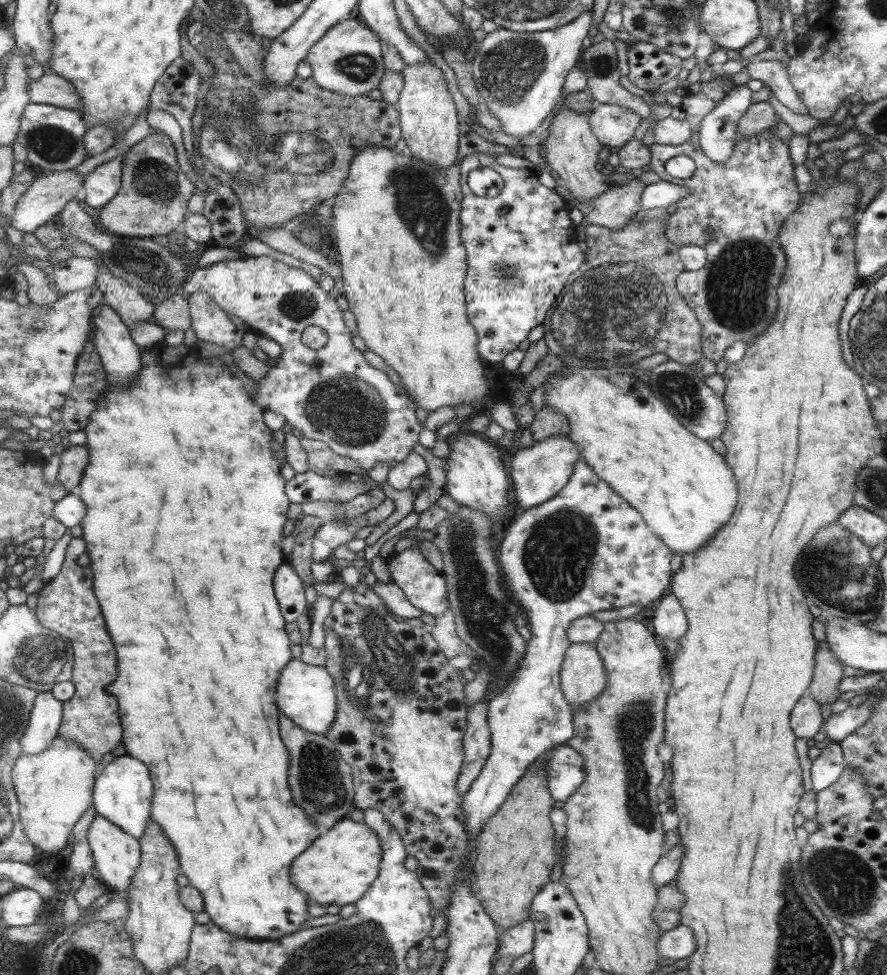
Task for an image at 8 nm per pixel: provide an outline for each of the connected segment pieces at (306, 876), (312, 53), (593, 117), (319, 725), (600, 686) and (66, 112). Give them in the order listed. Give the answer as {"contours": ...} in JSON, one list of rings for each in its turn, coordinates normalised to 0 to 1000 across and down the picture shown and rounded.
{"contours":[[[[392,839],[363,852],[352,868],[330,882],[327,896],[335,903],[335,911],[348,917],[348,925],[384,930],[401,926],[415,914],[427,896],[430,884],[431,870],[424,853],[409,843]]],[[[386,22],[372,29],[347,52],[344,62],[352,69],[349,78],[362,90],[389,98],[405,98],[427,89],[433,78],[433,63],[430,41],[416,28],[400,23]]],[[[670,106],[662,122],[672,143],[691,155],[702,150],[706,144],[715,142],[714,135],[722,124],[717,117],[706,111],[678,106]]],[[[337,676],[327,677],[312,695],[312,724],[342,750],[364,754],[372,749],[379,734],[379,712],[374,693],[364,684],[342,681]]],[[[644,658],[631,684],[631,708],[645,729],[655,729],[682,709],[681,680],[667,659]]],[[[35,105],[26,118],[25,130],[18,144],[29,150],[32,168],[41,169],[50,176],[71,176],[85,174],[99,162],[99,154],[94,146],[100,134],[94,115]]]]}

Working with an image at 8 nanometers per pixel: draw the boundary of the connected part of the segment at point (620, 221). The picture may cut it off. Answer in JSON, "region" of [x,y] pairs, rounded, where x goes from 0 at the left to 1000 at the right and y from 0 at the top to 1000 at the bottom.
{"region":[[[718,183],[690,192],[662,208],[647,211],[657,219],[658,231],[678,232],[687,236],[702,234],[722,216],[722,203],[727,188]]]}

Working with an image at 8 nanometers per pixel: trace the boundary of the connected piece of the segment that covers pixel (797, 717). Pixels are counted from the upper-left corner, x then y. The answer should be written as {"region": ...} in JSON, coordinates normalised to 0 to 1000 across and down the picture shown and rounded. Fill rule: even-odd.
{"region":[[[911,711],[903,713],[903,716],[899,718],[890,737],[899,758],[906,757],[911,760],[923,751],[923,748],[927,748],[928,736],[923,726],[924,724]]]}

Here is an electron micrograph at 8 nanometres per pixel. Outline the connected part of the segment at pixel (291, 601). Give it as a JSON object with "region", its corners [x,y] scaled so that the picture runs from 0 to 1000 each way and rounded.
{"region":[[[324,576],[312,582],[308,599],[310,599],[310,612],[315,617],[320,637],[333,638],[335,632],[345,626],[340,595]]]}

